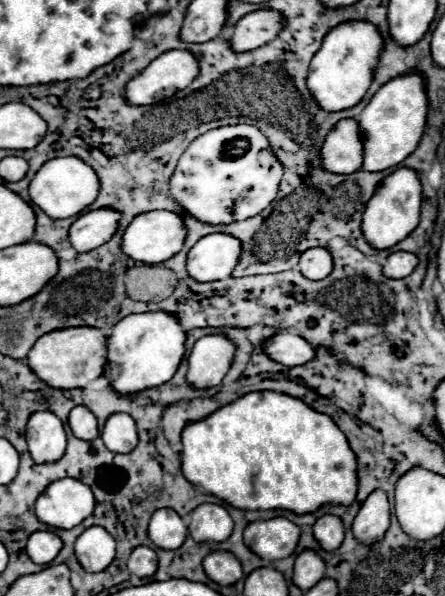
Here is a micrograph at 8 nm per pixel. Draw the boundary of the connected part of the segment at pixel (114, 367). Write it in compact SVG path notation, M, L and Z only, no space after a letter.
M162 311L128 315L118 321L108 335L106 367L102 375L120 395L132 395L158 387L176 373L176 367L184 357L184 339L186 333L182 331L180 323L172 319L172 315L164 315Z

